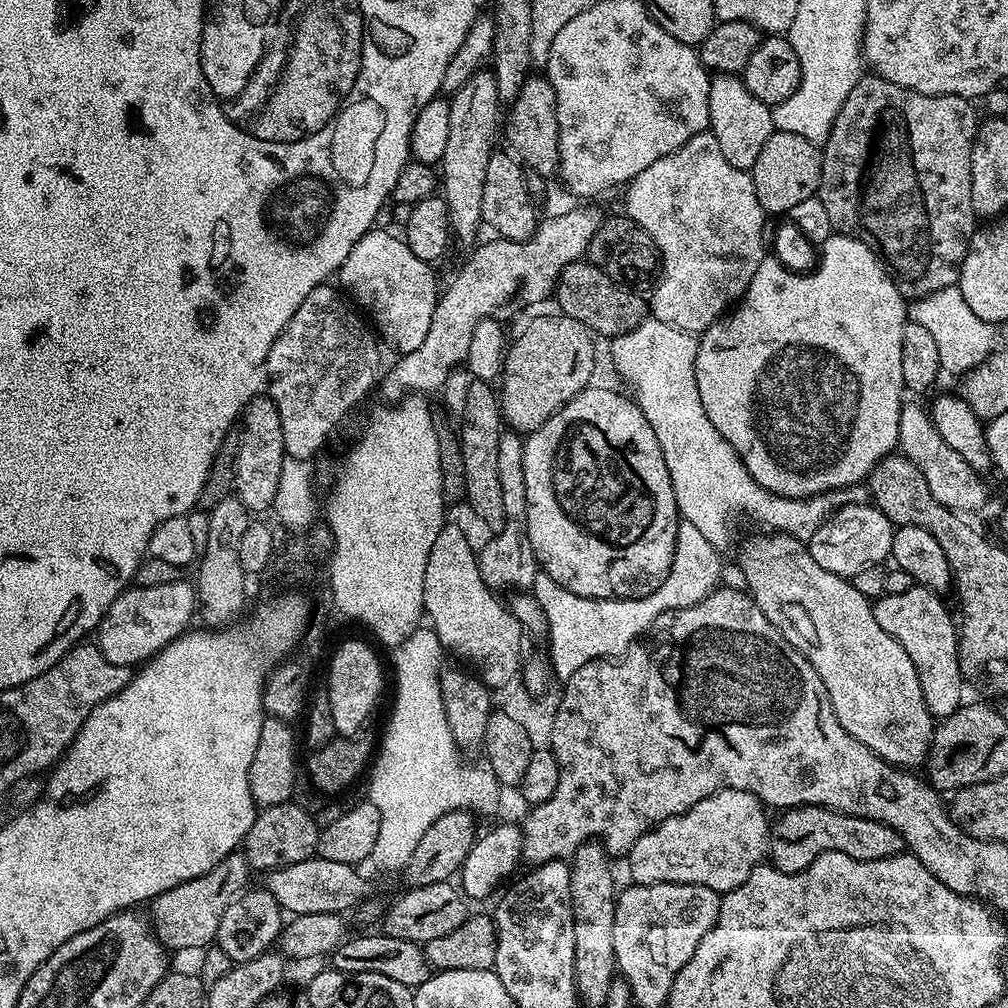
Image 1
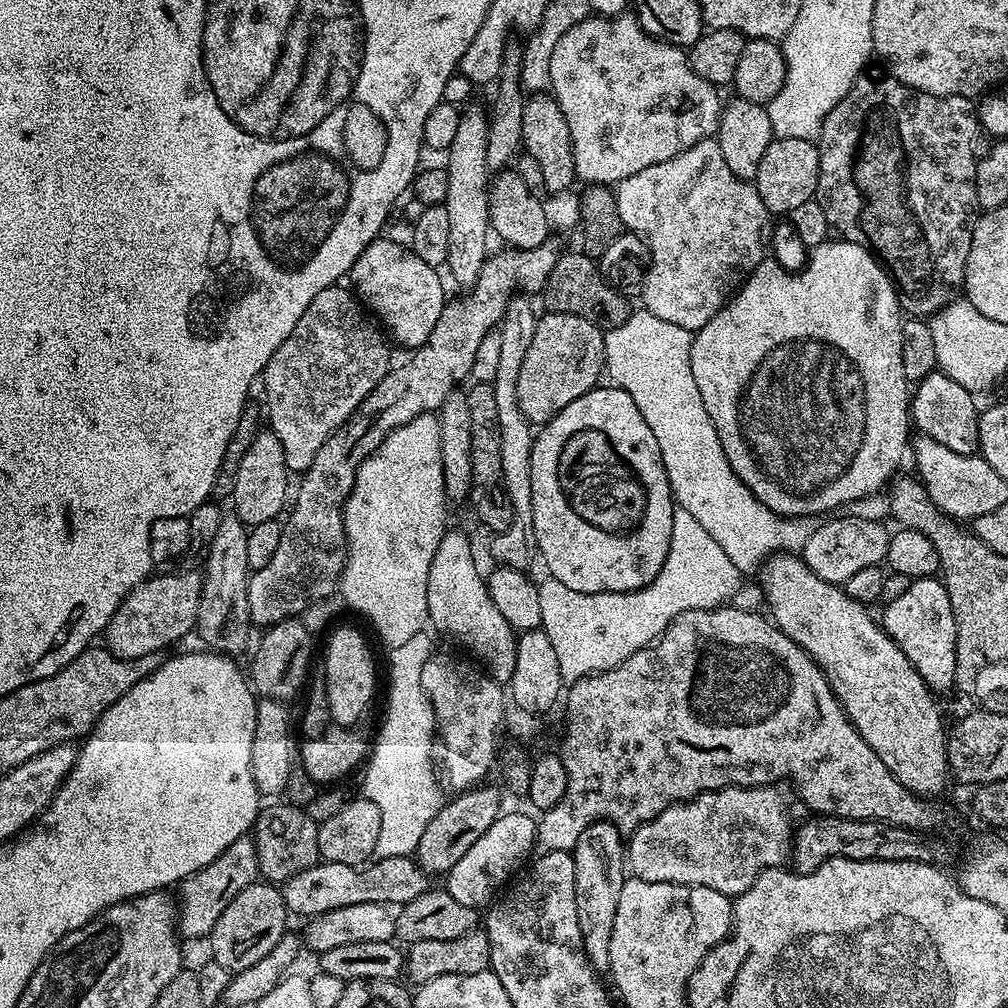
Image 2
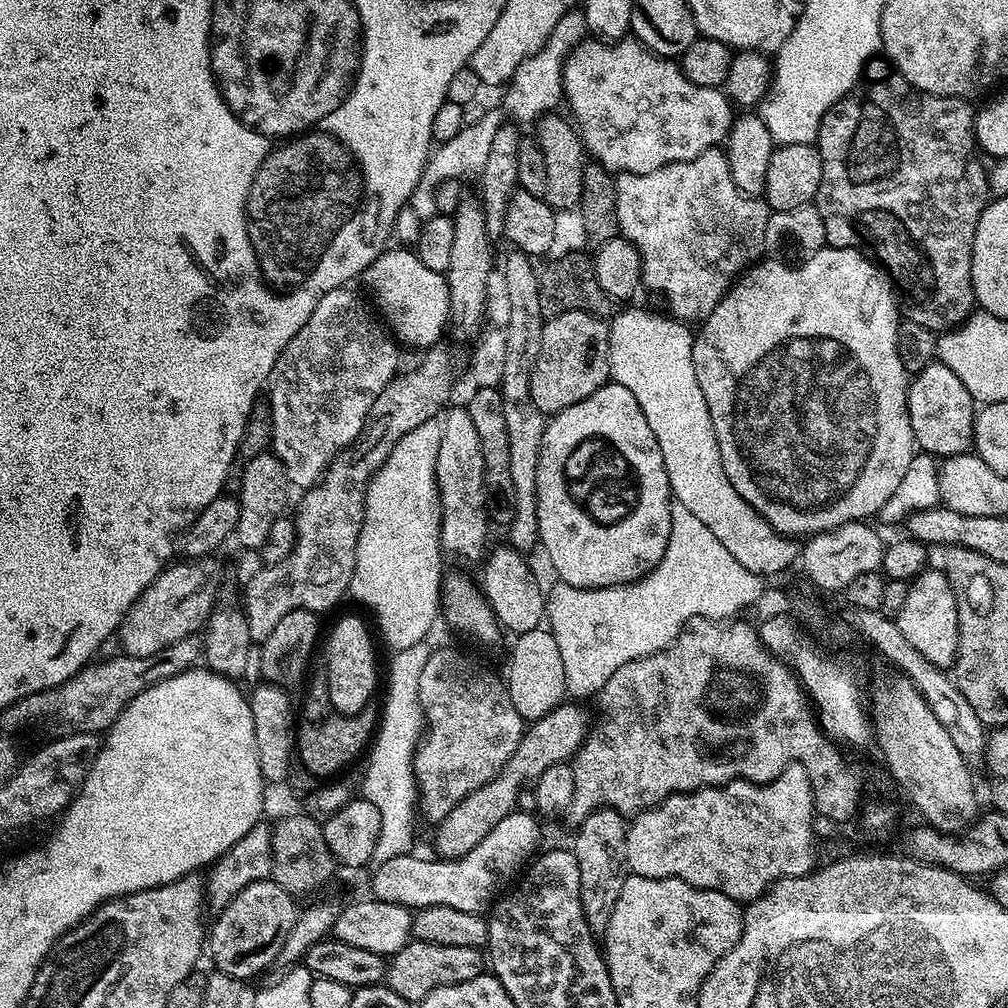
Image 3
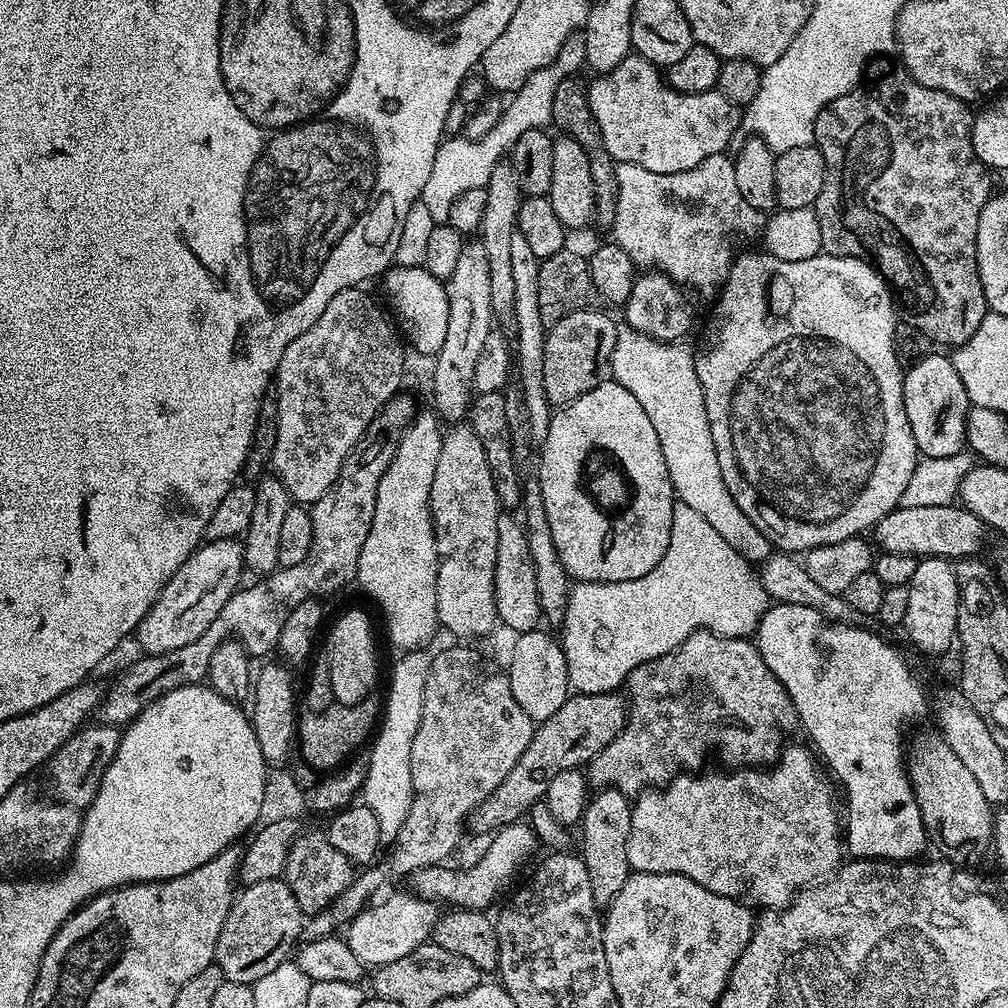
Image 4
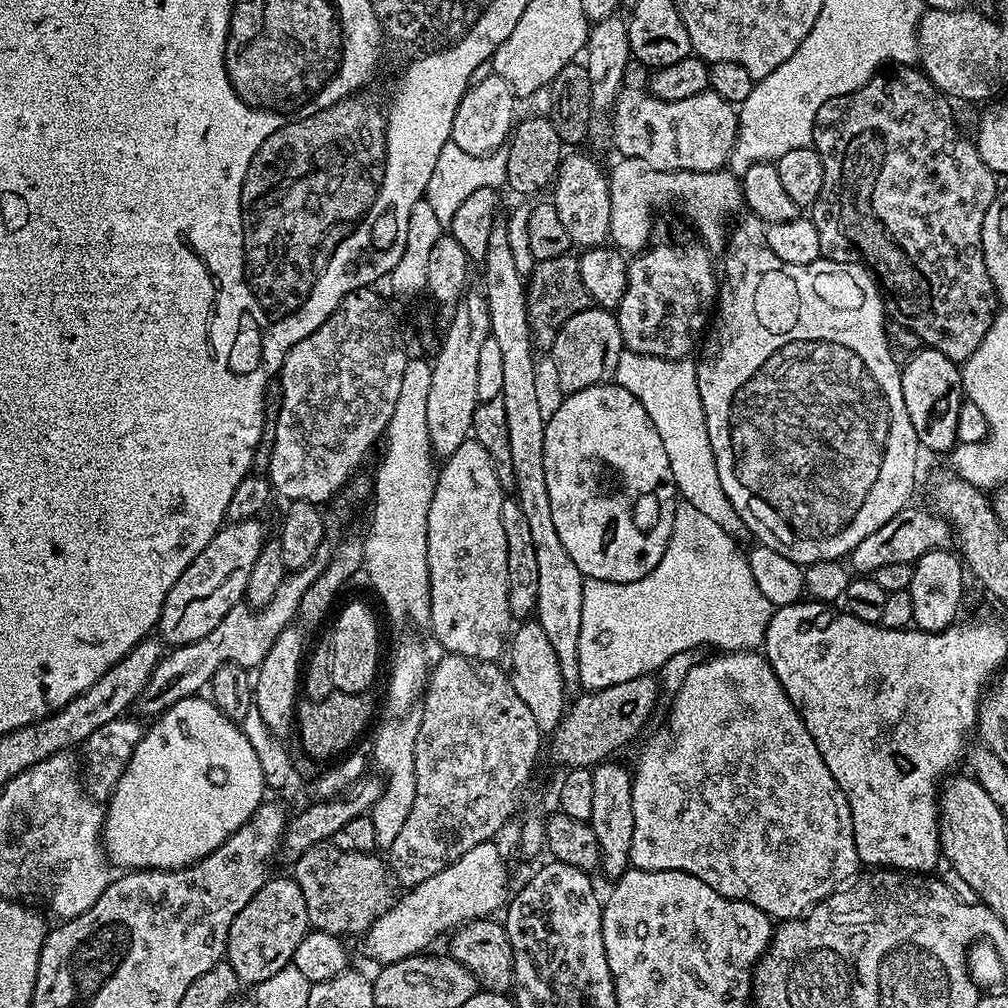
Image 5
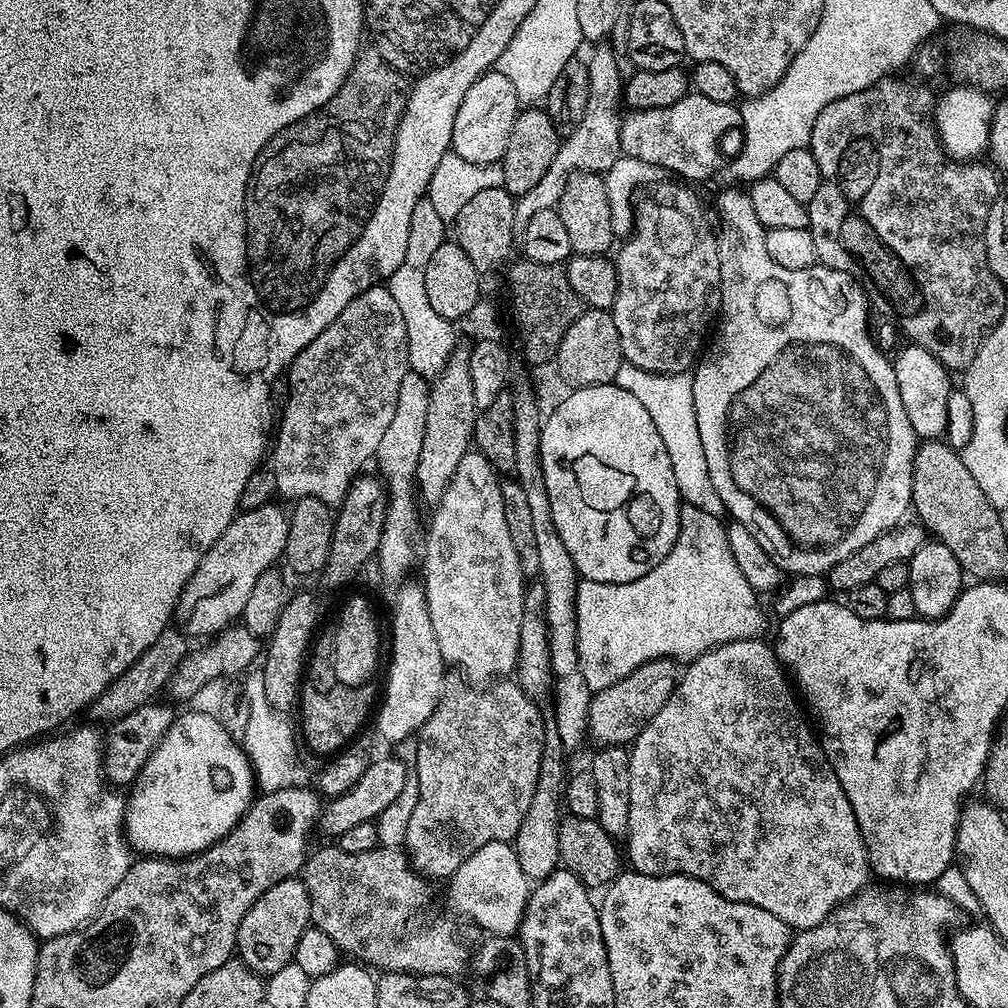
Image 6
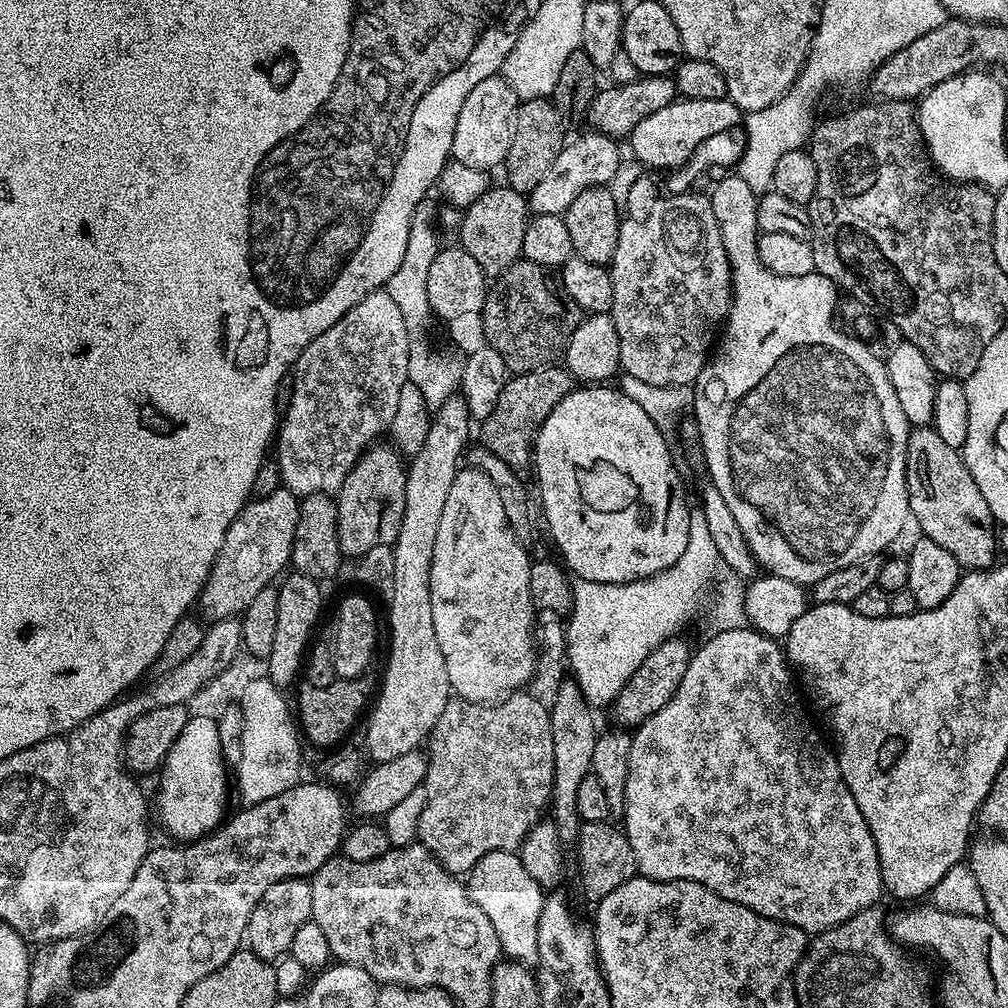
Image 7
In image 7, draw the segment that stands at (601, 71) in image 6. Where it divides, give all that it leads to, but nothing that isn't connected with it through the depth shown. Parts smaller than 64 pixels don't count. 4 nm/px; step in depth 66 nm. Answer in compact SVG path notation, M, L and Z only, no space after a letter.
M588 130L585 136L576 136L573 140L571 137L558 154L554 166L550 166L550 174L546 174L546 178L542 178L542 182L538 182L538 186L527 193L529 209L537 216L563 214L570 202L578 198L578 194L591 188L611 185L614 174L618 174L622 163L620 148L616 144L619 143L613 137L604 136L595 130Z

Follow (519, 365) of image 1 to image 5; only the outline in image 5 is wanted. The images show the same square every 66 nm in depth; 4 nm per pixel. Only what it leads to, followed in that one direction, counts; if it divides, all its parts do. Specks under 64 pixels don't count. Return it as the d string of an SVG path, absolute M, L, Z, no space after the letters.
M590 306L570 318L556 330L550 349L556 384L561 393L571 394L595 384L609 383L616 375L618 358L625 351L622 330L609 309Z

